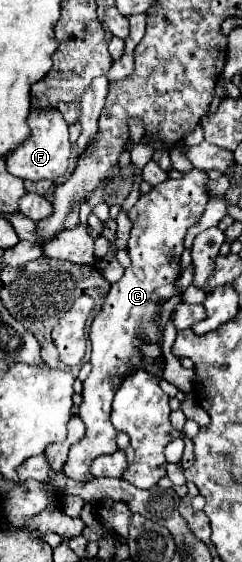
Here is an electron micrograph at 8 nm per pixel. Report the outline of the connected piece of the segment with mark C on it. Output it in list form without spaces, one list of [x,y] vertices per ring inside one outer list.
[[[193,169],[189,173],[185,173],[181,179],[167,179],[163,183],[159,183],[157,187],[153,187],[151,193],[147,195],[141,195],[139,201],[135,203],[135,207],[129,213],[131,221],[133,221],[133,229],[131,229],[131,237],[129,237],[129,255],[131,255],[131,265],[125,269],[125,275],[111,285],[109,293],[105,295],[103,299],[103,307],[101,311],[95,315],[93,319],[93,325],[91,325],[91,333],[89,333],[89,339],[91,339],[91,345],[93,345],[93,351],[91,351],[90,363],[93,365],[89,377],[83,381],[83,403],[79,405],[79,419],[85,423],[85,437],[75,443],[71,449],[69,449],[69,457],[63,465],[63,473],[75,481],[91,481],[93,475],[91,475],[91,463],[95,457],[99,455],[109,455],[109,453],[115,453],[119,447],[115,443],[115,427],[111,425],[111,401],[113,401],[113,395],[115,391],[119,389],[121,381],[125,379],[125,375],[129,375],[133,369],[141,367],[143,363],[143,353],[141,353],[141,347],[143,345],[149,345],[149,343],[161,343],[161,327],[159,327],[159,319],[161,319],[161,305],[175,297],[175,295],[181,295],[183,291],[175,287],[175,281],[179,279],[181,275],[181,253],[183,253],[183,241],[185,241],[185,233],[191,225],[195,225],[201,215],[203,215],[203,209],[205,209],[205,203],[209,199],[207,195],[207,189],[205,189],[205,183],[207,183],[207,173],[201,171],[201,169]]]

